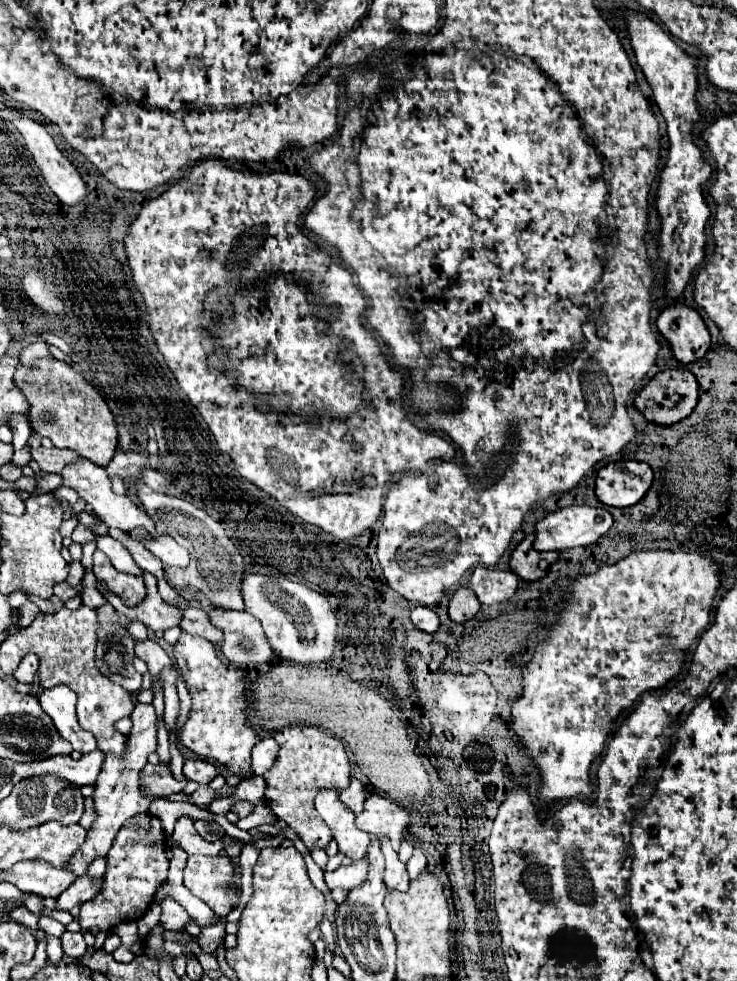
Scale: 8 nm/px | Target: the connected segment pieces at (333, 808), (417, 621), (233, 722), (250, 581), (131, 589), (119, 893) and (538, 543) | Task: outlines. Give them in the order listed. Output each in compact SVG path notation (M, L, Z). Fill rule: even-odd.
M325 788L315 796L315 808L325 824L331 828L335 842L339 844L339 852L349 856L353 862L361 860L369 846L369 836L359 832L355 822L349 820L349 810L339 802L339 792L333 788Z
M417 606L411 610L411 622L417 630L421 632L427 632L427 634L435 634L437 628L439 628L439 618L433 610L425 608L425 606Z
M185 632L173 646L173 658L187 682L187 690L193 700L189 716L179 730L181 744L197 756L211 758L217 764L225 766L227 776L251 778L251 750L261 738L255 726L243 716L249 706L249 680L245 678L245 670L229 666L225 660L221 660L217 656L215 644L211 644L209 640Z
M245 572L241 580L241 596L245 602L245 612L253 614L261 622L265 638L281 660L299 666L313 666L333 656L337 618L327 598L319 592L287 578Z
M97 550L93 556L93 574L117 596L121 596L121 600L127 606L137 606L143 598L145 598L145 584L141 576L131 576L125 572L119 572L113 568L113 564L109 562L109 558Z
M149 812L127 820L107 854L107 872L99 894L93 900L81 904L81 928L89 930L91 926L103 924L103 930L109 932L121 922L141 920L143 914L149 910L157 888L161 886L161 882L167 880L167 870L169 860L165 856L165 832L161 820L157 820L157 816Z
M593 506L559 508L535 524L533 548L537 552L545 552L545 550L567 550L575 546L589 546L597 542L603 534L607 534L611 524L613 524L613 516L605 508L593 508Z

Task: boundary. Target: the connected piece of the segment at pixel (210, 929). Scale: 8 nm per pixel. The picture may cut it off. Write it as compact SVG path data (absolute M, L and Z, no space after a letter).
M219 922L219 924L213 924L213 926L205 926L201 930L201 934L197 936L197 942L199 942L201 950L215 952L219 948L223 936L225 936L225 924Z

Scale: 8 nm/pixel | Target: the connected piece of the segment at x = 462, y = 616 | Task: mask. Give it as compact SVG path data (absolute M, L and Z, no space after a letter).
M459 588L451 602L449 602L449 618L453 622L465 622L471 620L481 608L481 602L477 600L477 596L473 596L473 592L469 592L469 588Z

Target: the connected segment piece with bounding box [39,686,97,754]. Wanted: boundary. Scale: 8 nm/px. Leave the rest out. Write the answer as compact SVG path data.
M55 686L51 690L45 690L39 696L41 708L53 718L55 728L59 730L59 734L71 742L73 750L79 750L79 752L87 754L87 752L95 750L97 744L93 740L93 734L85 732L77 724L75 700L77 700L77 696L67 686Z

